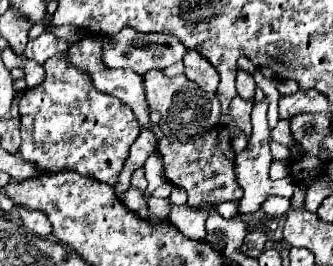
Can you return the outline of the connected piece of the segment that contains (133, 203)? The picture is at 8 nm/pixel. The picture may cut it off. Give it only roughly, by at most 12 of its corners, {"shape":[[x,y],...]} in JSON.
{"shape":[[129,186],[121,202],[127,208],[139,214],[145,220],[147,216],[147,204],[143,200],[143,192],[137,192]]}

